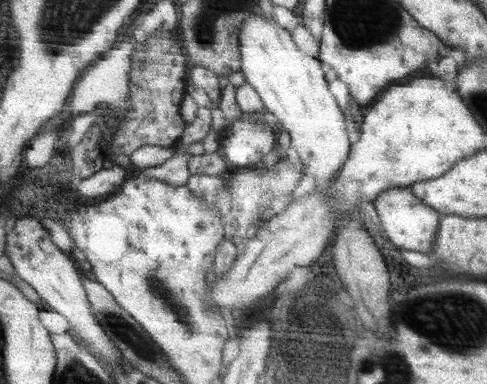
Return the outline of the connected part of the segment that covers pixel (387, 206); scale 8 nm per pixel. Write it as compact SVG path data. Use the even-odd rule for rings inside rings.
M389 188L373 200L373 206L385 240L389 240L397 250L415 250L423 254L433 252L441 214L417 200L411 188Z

